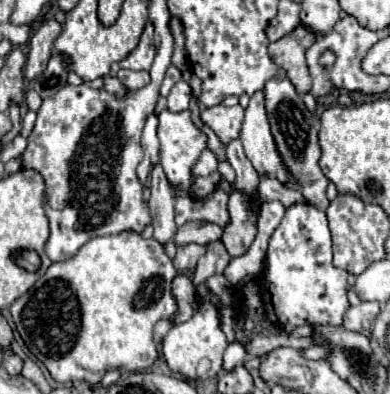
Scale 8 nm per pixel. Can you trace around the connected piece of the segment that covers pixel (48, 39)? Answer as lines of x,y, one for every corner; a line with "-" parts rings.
48,19
48,21
42,21
32,37
30,37
30,53
28,53
28,63
26,63
26,69
24,69
24,75
28,81
36,79
48,65
48,59
52,55
52,47
54,47
54,41
56,37
60,35
62,27
58,21
54,19

